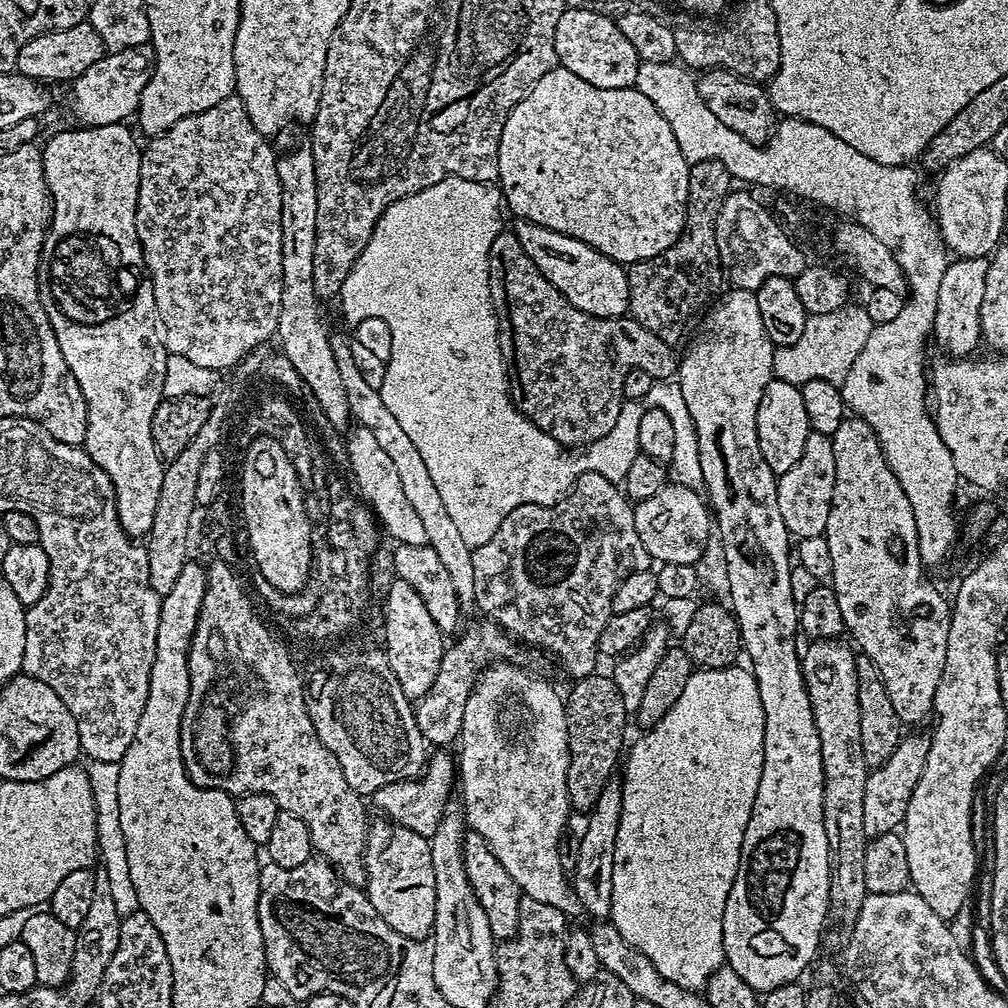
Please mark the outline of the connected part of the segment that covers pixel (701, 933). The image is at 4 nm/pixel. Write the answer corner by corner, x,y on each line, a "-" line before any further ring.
747,667
701,668
693,671
689,682
683,687
682,696
666,711
664,717
647,729
636,741
631,741
622,764
622,818
618,822
618,838
614,842
614,866
612,867
612,915
610,923
672,984
689,990
703,989
710,974
718,970
724,959
724,935
722,934
722,918
726,914
726,898
730,898
730,886
734,886
734,878
738,874
738,862
742,854
742,838
746,834
746,822
750,822
750,814
754,810
754,798
758,794
758,782
762,778
762,758
764,757
764,715
762,702
758,694
756,680

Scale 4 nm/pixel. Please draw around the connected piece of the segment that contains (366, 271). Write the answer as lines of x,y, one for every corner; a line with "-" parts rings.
447,176
434,186
426,186
426,190
418,190
418,194
410,194
406,198
394,202
380,215
380,221
377,222
376,229
372,231
372,237
366,250
362,250
362,254
354,262
350,274
346,274
346,282
342,282
338,297
338,305
340,304
345,318
349,320
349,325
355,326
366,318
382,318
383,321
390,324
390,331
393,334
392,354
390,361
386,363
386,376
380,387
380,397
382,402
389,407
390,414
394,414
394,418
398,418
402,430
406,430
406,434
410,434
410,442
414,442
416,447
416,456
424,463
424,468
428,471
428,476
432,479
437,494
440,495
440,504
444,507
449,522
456,527
461,542
468,547
468,550
475,550
478,546
490,542
490,538
494,538
501,522
514,510
518,510
518,506
557,504
560,498
570,491
574,482
583,472
599,472
602,468
600,465
600,449
602,448
599,443
588,445
583,451
564,451
557,440
550,438
550,434
546,434
541,428
534,426
534,422
527,420
517,410
516,403
512,401
510,381
504,363
504,355
500,349
500,321
497,320
496,308
492,305
490,270
488,269
490,246
494,246
494,238
498,238
498,234
502,230
500,208
502,212
502,193
495,183
483,184
457,176

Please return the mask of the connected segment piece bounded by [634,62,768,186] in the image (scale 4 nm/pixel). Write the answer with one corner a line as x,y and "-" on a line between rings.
641,62
634,87
646,94
646,98
658,106
658,114
670,122
670,130
674,130
674,138
678,141
678,150
682,150
682,158
686,158
689,165
717,160
726,166
733,181
745,180
748,184
759,186
768,176
768,155
761,145
746,142
742,134
730,130
730,126
725,126
710,111
696,81
697,77
679,62

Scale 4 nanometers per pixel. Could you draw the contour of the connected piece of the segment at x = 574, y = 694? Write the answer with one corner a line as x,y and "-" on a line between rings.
593,674
587,676
586,678
582,678
581,680
575,681
571,686
572,689
569,692
566,692
566,699
564,702
564,713
566,714
566,734
568,735
568,769
566,770
566,790
568,791
568,802
569,805
573,809
576,808
581,814
587,814
591,812
592,807
594,806
594,802
598,802
598,794
602,794
602,790
604,789
605,784
608,783
610,777
613,775
612,772
617,771
618,765
622,760
622,753
626,748
626,740
624,744
624,727
627,726
628,720
630,724
630,714
626,710
626,706
622,702
622,694
618,694
618,686
612,680
611,675
604,674
604,676
600,676
601,674

